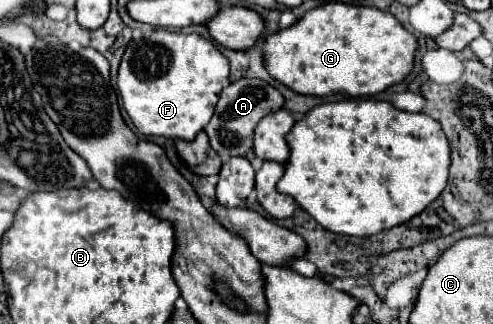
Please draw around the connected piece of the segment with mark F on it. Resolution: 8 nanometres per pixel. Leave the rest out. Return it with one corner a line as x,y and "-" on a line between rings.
154,30
128,44
118,68
118,86
124,108
142,136
194,140
214,114
220,92
228,82
228,68
228,60
210,40
198,34

